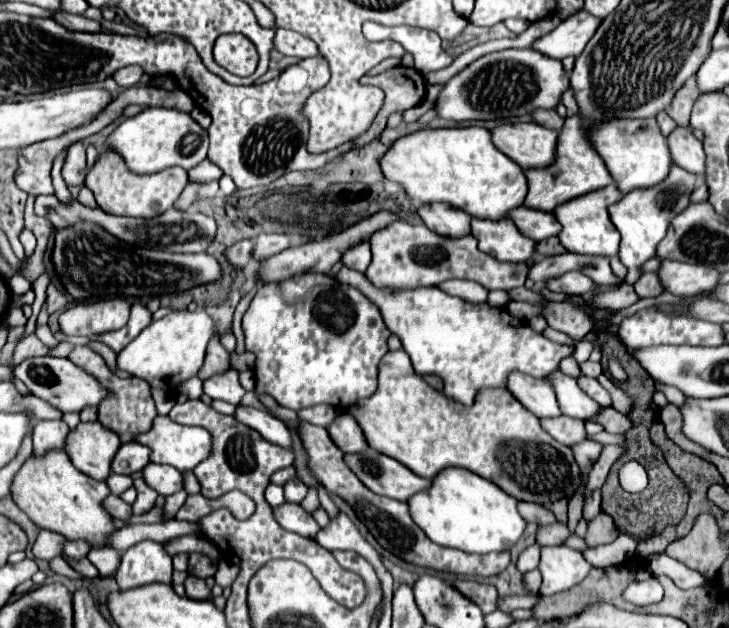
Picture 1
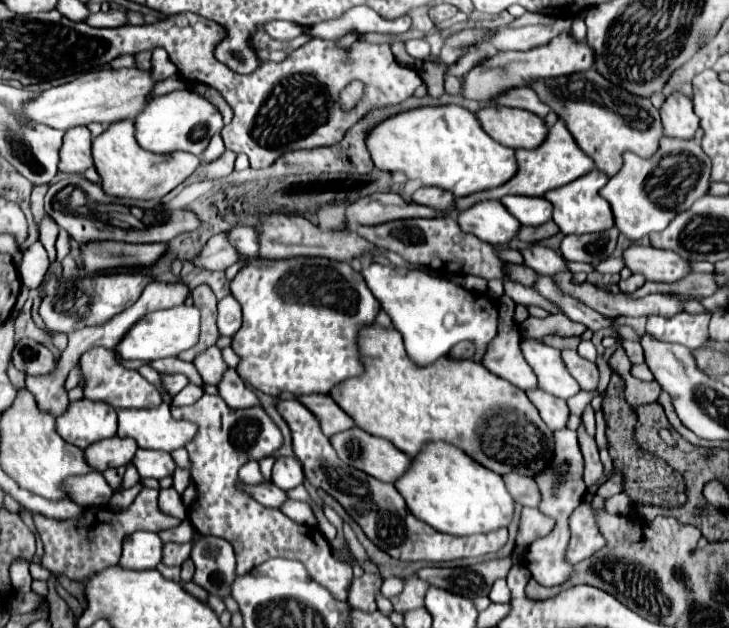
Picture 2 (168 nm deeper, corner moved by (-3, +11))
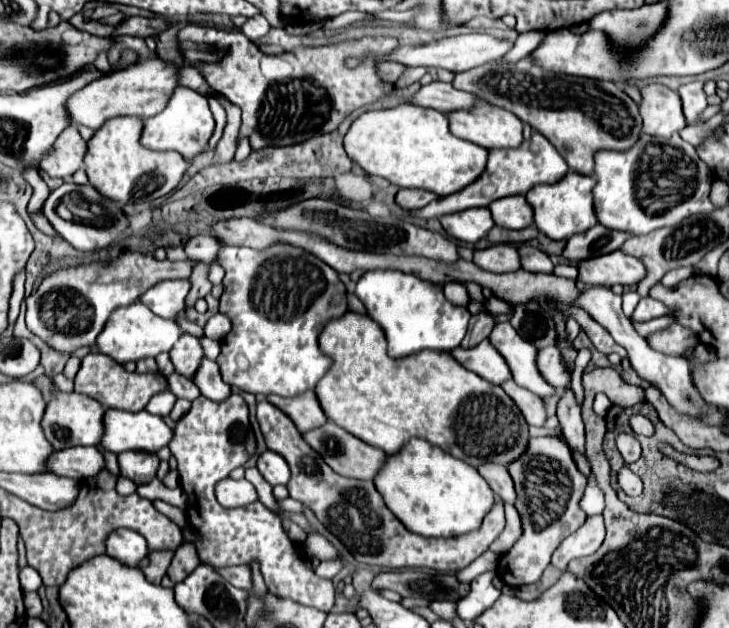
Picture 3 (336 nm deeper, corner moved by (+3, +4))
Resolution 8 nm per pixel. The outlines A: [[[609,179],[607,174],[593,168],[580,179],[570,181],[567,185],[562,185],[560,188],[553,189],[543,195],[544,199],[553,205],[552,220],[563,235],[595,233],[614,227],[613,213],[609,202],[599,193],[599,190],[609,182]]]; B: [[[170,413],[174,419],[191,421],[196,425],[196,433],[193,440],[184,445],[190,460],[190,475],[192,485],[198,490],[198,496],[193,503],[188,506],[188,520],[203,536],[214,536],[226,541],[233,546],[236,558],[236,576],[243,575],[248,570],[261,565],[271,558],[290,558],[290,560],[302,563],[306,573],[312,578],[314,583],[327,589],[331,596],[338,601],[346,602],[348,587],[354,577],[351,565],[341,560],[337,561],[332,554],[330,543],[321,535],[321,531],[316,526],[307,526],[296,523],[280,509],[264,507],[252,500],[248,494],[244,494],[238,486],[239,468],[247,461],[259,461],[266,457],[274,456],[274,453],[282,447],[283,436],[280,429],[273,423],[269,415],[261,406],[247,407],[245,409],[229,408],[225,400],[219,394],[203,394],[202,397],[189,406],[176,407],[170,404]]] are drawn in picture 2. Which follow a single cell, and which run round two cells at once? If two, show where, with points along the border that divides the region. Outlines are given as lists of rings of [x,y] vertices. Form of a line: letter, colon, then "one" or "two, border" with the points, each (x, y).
A: one
B: one

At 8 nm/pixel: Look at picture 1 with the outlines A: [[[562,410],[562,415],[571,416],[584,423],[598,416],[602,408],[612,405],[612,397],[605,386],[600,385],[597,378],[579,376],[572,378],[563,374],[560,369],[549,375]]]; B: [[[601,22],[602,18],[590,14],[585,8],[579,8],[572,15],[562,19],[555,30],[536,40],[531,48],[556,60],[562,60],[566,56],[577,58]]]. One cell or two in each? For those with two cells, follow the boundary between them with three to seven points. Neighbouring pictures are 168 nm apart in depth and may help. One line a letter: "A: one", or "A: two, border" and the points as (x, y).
A: two, border (577, 379), (578, 385), (602, 407)
B: one

